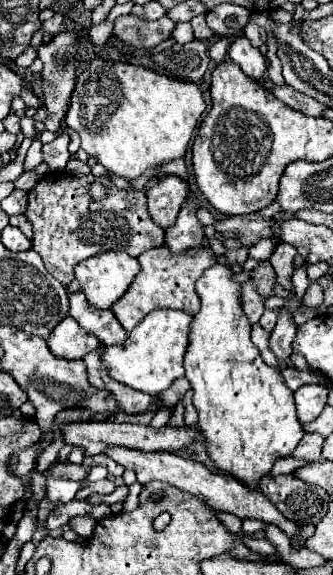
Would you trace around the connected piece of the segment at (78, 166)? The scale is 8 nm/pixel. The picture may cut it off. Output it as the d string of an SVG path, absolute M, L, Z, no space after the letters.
M72 158L72 160L68 162L66 170L68 170L70 174L74 174L74 176L86 176L86 174L90 174L90 166L88 166L86 162L76 160L76 158Z

